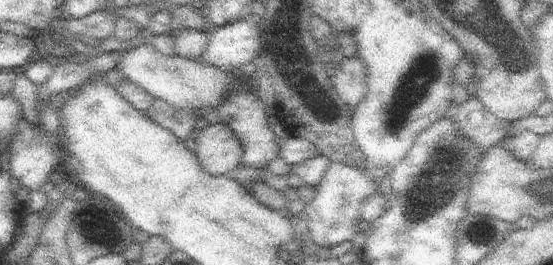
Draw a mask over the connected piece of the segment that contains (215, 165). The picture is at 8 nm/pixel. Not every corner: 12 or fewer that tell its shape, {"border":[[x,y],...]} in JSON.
{"border":[[223,123],[199,131],[193,151],[213,177],[231,175],[243,157]]}

